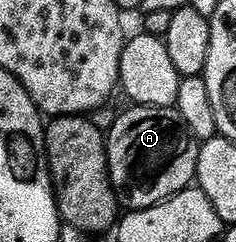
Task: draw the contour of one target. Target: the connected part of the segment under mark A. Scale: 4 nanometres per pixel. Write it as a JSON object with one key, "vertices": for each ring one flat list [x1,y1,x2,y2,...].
{"vertices":[[138,106,128,107,113,123,107,126,105,151,109,161,109,179,113,185,113,191,117,194,118,203,126,211,142,210,151,204,159,204,172,194,184,190,194,181,197,172,197,148,198,139,183,124,183,116,173,106]]}

